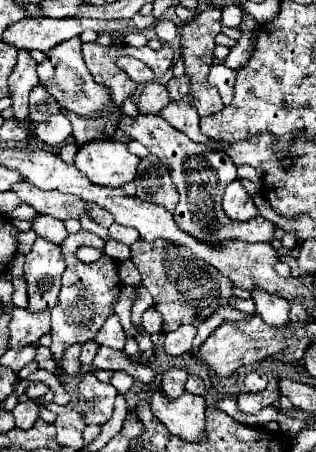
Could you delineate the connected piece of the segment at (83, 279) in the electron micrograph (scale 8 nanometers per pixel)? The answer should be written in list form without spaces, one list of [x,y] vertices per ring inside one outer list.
[[[78,231],[74,235],[68,235],[68,239],[64,239],[60,243],[62,247],[62,255],[66,257],[66,271],[62,275],[62,291],[60,291],[60,301],[56,307],[50,309],[52,313],[52,345],[50,351],[56,359],[56,377],[60,379],[64,375],[60,361],[62,361],[62,353],[64,349],[68,349],[68,345],[84,345],[86,341],[92,341],[96,337],[96,333],[100,331],[100,327],[104,325],[104,321],[114,313],[112,311],[112,301],[118,297],[118,291],[122,287],[120,279],[118,279],[118,269],[116,269],[116,261],[108,255],[102,255],[98,261],[94,263],[82,263],[76,259],[76,249],[82,245],[90,245],[96,249],[104,249],[104,241],[88,231]]]

